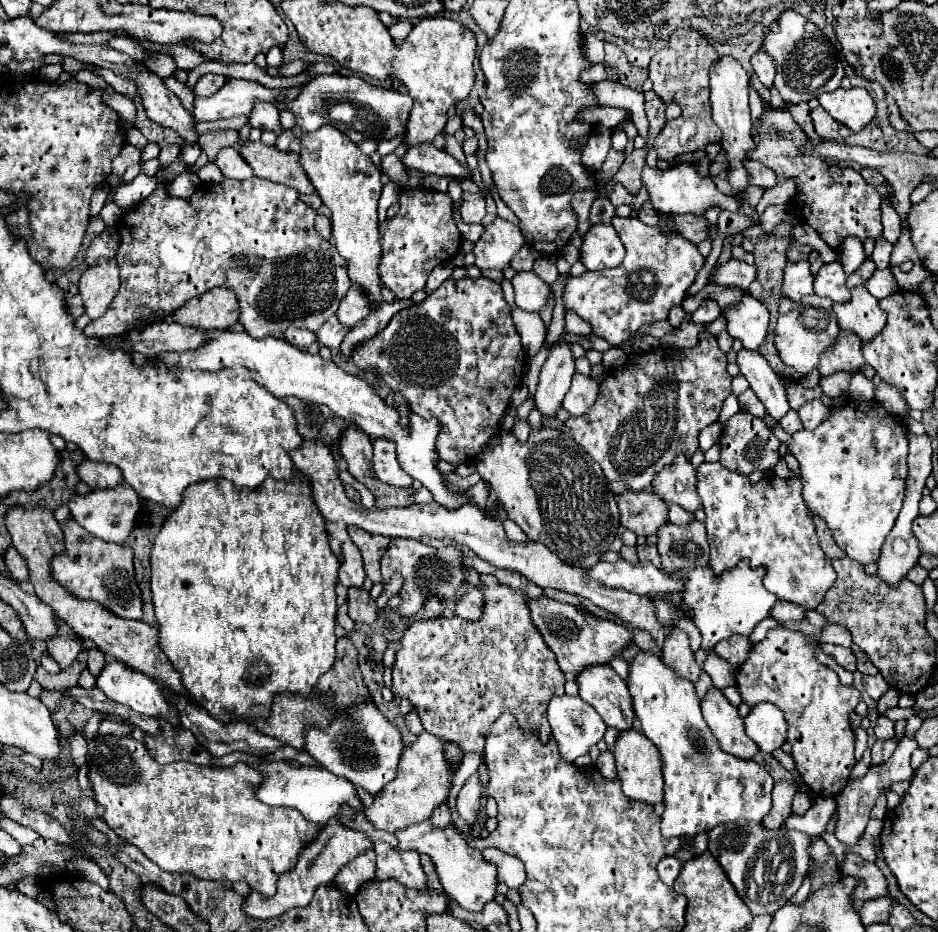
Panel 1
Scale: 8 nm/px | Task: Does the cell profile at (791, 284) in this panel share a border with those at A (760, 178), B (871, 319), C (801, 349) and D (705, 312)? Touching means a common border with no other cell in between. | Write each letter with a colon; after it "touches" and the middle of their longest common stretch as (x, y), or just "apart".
A: apart
B: apart
C: touches (799, 299)
D: apart

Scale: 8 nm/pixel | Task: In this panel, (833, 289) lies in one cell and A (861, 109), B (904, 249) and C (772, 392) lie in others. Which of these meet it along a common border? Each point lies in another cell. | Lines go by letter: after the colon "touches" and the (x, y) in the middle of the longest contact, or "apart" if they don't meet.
A: apart
B: apart
C: apart

